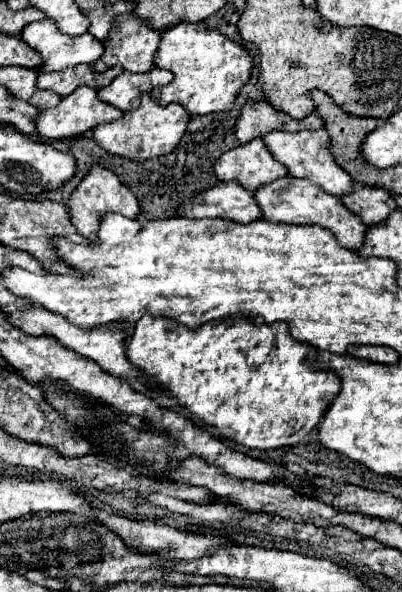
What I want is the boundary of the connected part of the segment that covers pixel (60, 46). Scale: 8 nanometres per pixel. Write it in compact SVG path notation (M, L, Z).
M49 18L25 26L21 38L43 56L43 68L39 72L93 64L105 52L103 42L95 36L65 36Z

